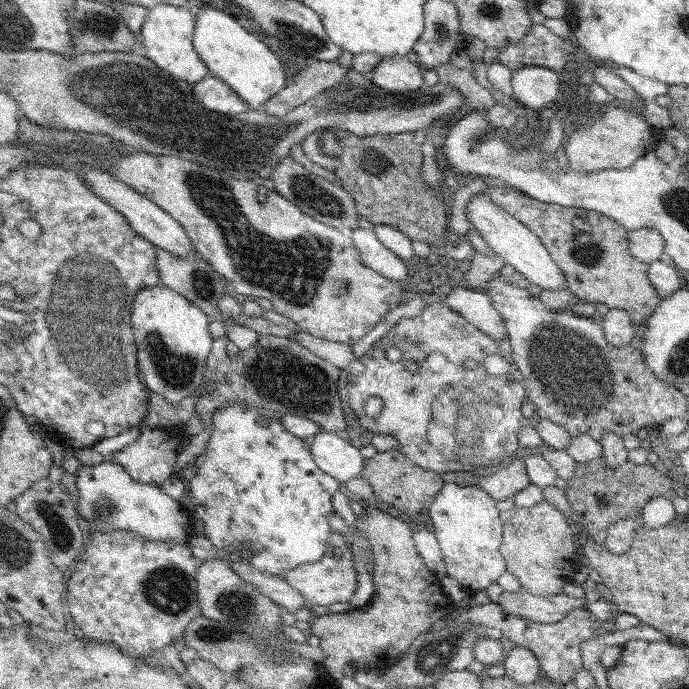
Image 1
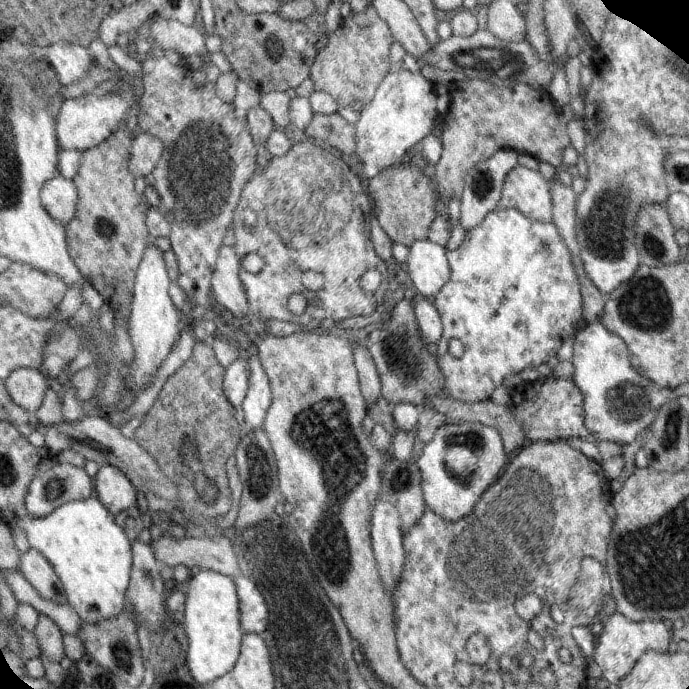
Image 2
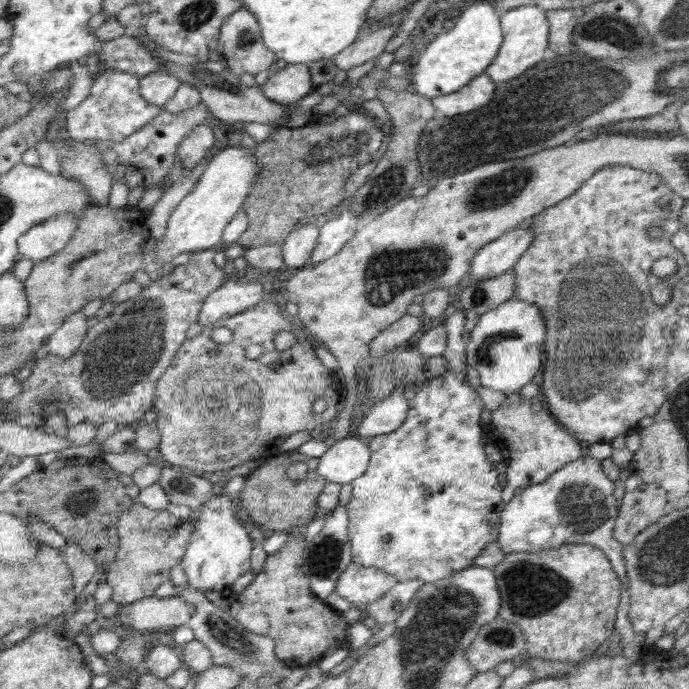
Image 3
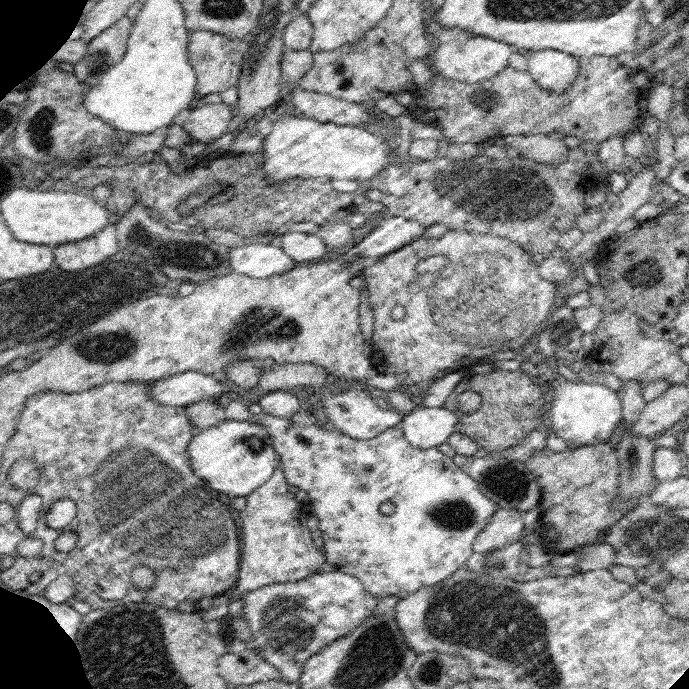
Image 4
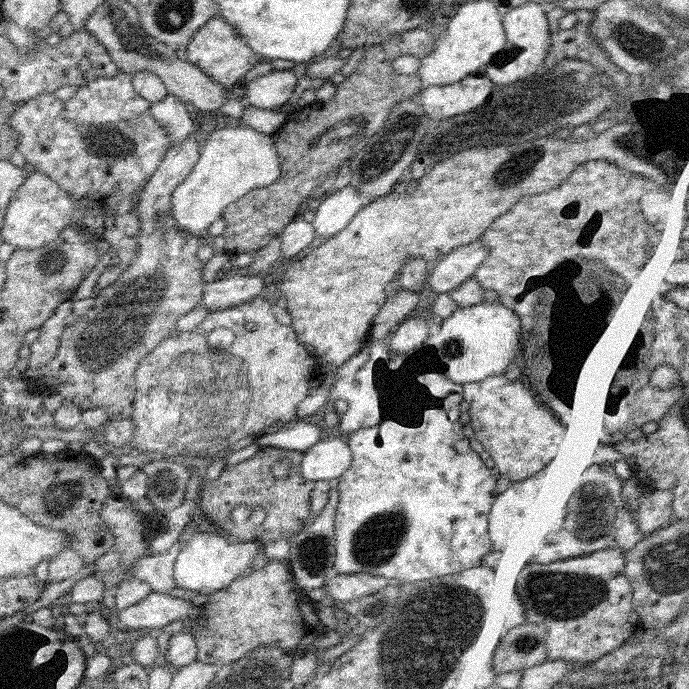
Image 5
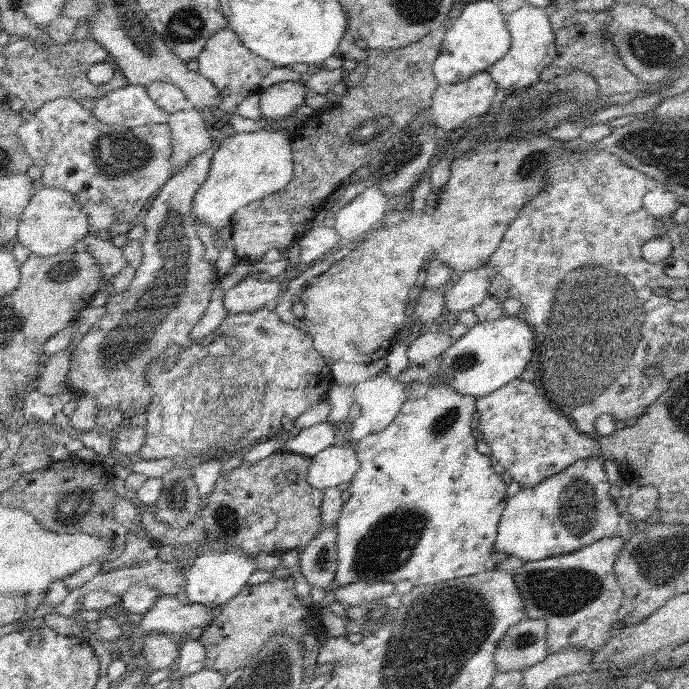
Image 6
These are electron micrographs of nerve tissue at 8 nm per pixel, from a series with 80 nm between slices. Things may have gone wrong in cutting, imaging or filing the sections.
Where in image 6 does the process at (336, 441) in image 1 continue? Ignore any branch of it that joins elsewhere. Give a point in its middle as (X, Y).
(337, 466)

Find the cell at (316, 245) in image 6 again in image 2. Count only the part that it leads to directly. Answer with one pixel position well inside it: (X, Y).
(238, 374)

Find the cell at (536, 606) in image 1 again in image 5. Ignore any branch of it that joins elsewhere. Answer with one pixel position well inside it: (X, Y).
(158, 610)

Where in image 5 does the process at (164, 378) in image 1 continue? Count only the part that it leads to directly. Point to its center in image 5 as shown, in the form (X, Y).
(481, 342)

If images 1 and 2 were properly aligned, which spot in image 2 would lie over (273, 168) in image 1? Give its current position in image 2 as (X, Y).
(266, 518)

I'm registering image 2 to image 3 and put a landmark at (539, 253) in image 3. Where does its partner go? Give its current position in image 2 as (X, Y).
(413, 548)

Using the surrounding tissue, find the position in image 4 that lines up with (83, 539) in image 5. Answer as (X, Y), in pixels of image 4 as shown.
(661, 316)

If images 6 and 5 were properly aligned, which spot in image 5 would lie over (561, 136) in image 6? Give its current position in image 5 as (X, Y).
(556, 134)

